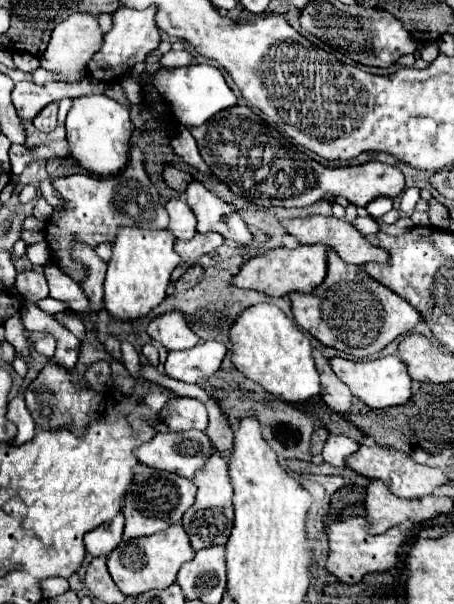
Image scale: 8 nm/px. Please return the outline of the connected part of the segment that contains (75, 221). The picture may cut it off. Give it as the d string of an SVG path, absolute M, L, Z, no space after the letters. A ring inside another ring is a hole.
M131 146L129 166L125 166L115 176L95 176L89 172L75 172L63 178L51 178L53 188L67 200L67 212L53 212L51 220L47 222L45 236L51 248L53 262L65 270L65 274L73 276L75 282L81 282L85 276L85 268L75 264L69 256L71 238L77 238L91 248L101 242L115 240L115 232L119 226L143 226L143 228L167 228L169 214L159 200L155 186L149 188L149 176L143 166L143 152L139 146Z

